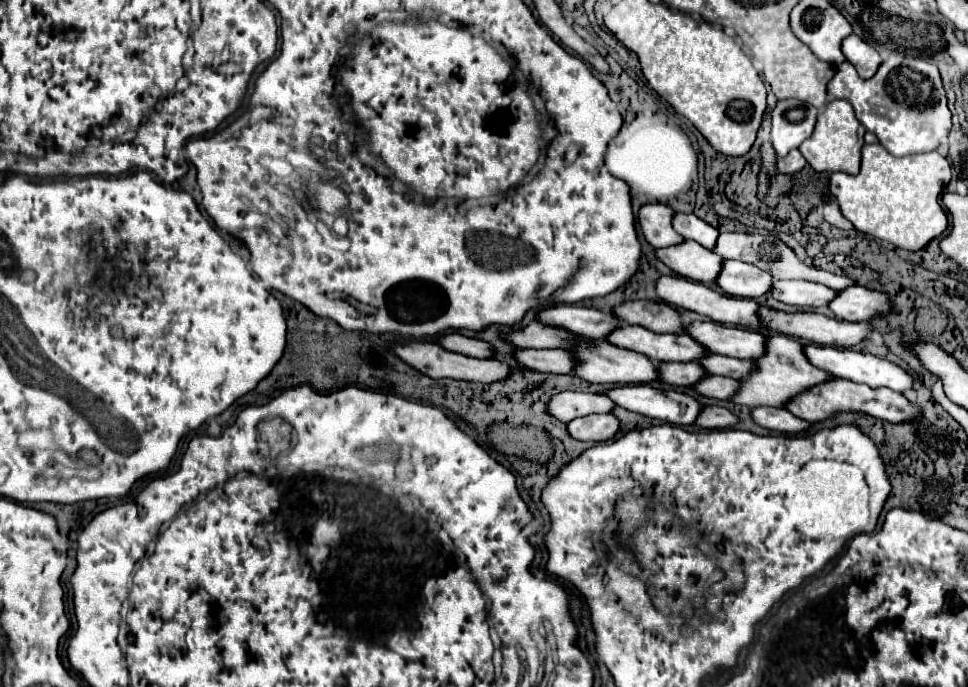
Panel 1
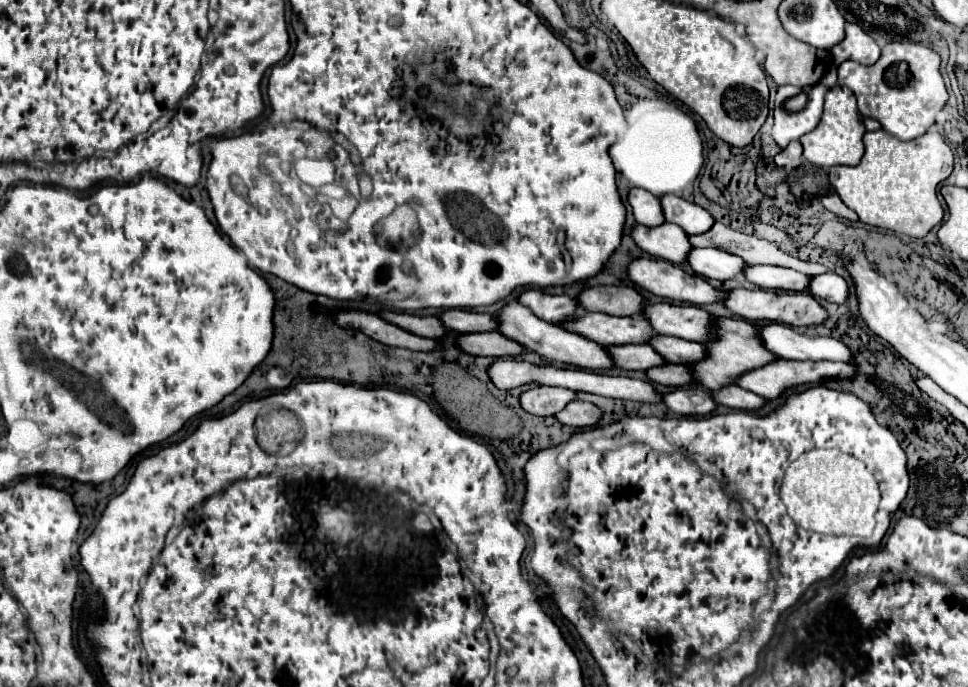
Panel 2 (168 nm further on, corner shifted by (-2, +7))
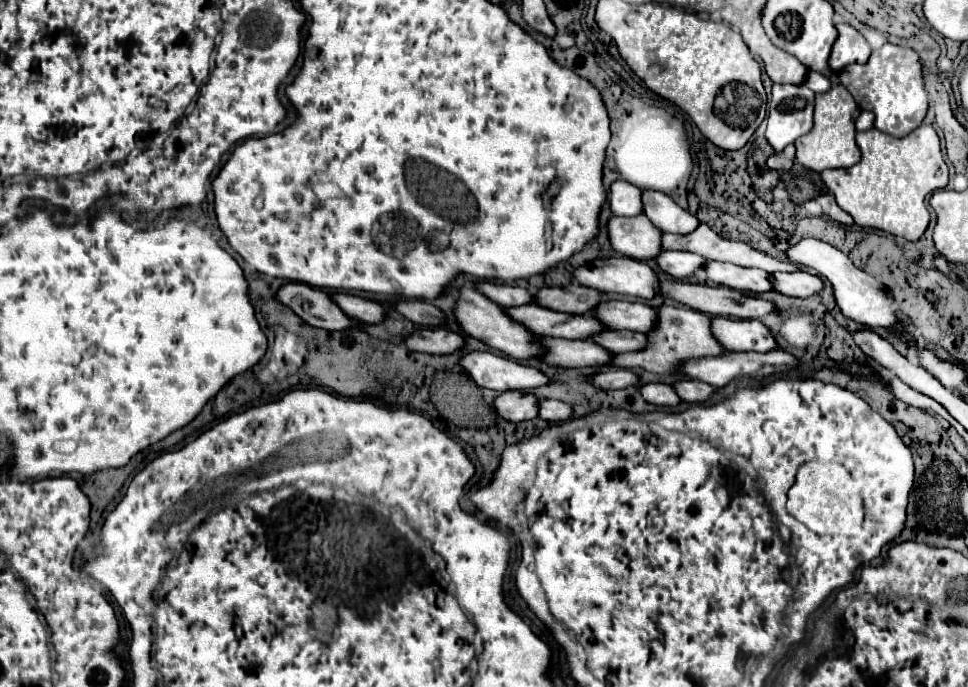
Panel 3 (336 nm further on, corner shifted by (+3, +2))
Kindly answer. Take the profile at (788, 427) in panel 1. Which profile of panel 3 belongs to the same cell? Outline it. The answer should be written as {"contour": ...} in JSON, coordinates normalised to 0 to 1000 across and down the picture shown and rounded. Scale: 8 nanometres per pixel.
{"contour":[[[704,552],[699,557],[693,560],[697,566],[697,572],[712,587],[726,587],[737,575],[737,563],[726,557],[726,555],[718,555],[718,552]]]}

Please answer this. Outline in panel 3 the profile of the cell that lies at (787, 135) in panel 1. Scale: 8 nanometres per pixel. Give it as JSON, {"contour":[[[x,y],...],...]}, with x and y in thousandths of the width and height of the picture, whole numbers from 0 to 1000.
{"contour":[[[799,124],[790,199],[801,220],[821,208],[840,182],[842,135],[827,124]]]}

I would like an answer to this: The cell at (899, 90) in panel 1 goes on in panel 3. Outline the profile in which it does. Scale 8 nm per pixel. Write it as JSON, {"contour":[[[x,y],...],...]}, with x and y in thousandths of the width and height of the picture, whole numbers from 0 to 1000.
{"contour":[[[914,63],[910,71],[904,71],[900,77],[896,92],[892,92],[892,95],[881,92],[881,95],[875,95],[867,109],[861,106],[858,121],[871,121],[879,132],[879,138],[883,141],[883,147],[889,159],[896,159],[896,162],[904,164],[904,185],[918,194],[918,197],[923,197],[923,199],[937,197],[947,182],[951,182],[956,167],[958,167],[960,147],[958,147],[958,135],[956,135],[956,124],[954,124],[951,89],[949,89],[949,80],[943,71],[931,71],[929,66]]]}

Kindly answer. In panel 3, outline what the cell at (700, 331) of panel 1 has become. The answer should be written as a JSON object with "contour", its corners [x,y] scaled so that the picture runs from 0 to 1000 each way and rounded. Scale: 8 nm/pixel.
{"contour":[[[621,438],[611,459],[625,476],[625,479],[650,479],[658,485],[668,485],[679,470],[679,456],[666,441],[652,441],[652,438]]]}

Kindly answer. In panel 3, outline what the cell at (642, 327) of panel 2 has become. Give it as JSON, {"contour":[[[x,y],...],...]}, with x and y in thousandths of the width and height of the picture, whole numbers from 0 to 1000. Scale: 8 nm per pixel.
{"contour":[[[551,441],[538,447],[524,447],[522,456],[553,488],[567,488],[580,493],[608,493],[613,485],[625,479],[617,464],[613,464],[613,459],[588,459]]]}

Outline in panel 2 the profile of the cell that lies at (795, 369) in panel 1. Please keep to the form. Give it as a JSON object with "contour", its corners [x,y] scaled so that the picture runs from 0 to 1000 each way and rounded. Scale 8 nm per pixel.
{"contour":[[[742,463],[742,477],[744,477],[744,492],[742,498],[731,498],[731,518],[725,527],[715,530],[719,539],[719,556],[723,556],[727,565],[740,571],[750,562],[758,562],[764,547],[771,541],[783,539],[791,530],[798,530],[806,524],[802,515],[798,515],[785,492],[785,475],[767,463]]]}

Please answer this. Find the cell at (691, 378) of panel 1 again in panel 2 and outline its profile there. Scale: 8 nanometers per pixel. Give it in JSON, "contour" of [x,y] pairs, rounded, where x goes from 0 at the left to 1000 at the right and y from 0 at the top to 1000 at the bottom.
{"contour":[[[632,504],[630,515],[634,515],[638,536],[645,539],[671,539],[678,533],[686,533],[688,524],[674,504]]]}

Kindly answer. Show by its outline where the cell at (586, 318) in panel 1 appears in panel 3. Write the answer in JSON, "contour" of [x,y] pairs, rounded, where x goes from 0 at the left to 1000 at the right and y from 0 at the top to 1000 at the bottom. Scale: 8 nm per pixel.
{"contour":[[[493,409],[491,421],[515,441],[518,447],[534,447],[551,438],[551,426],[546,426],[540,418],[534,415],[522,415],[522,412],[509,412],[509,409]]]}

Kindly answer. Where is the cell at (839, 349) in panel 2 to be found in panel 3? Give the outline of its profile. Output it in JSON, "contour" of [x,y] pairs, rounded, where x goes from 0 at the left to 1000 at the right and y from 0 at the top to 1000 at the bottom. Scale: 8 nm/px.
{"contour":[[[737,461],[735,485],[753,511],[796,511],[796,508],[805,508],[796,482],[782,464]]]}

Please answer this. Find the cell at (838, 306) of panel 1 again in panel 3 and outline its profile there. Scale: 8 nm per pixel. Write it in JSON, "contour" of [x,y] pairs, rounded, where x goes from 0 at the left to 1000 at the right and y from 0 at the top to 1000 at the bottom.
{"contour":[[[834,394],[796,397],[794,409],[799,412],[799,424],[805,424],[813,432],[838,432],[850,421],[848,406]]]}

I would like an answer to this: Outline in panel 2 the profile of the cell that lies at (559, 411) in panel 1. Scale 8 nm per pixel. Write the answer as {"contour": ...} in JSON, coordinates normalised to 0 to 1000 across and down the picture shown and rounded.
{"contour":[[[556,562],[537,576],[539,594],[554,606],[572,606],[593,582],[595,582],[593,568],[570,565],[570,562]]]}

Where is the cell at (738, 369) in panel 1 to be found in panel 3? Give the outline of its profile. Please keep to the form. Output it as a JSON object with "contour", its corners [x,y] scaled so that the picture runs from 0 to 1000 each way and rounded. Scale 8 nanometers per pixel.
{"contour":[[[621,482],[621,488],[615,488],[608,496],[617,499],[633,514],[660,511],[668,502],[668,491],[662,485],[654,485],[654,482]]]}

